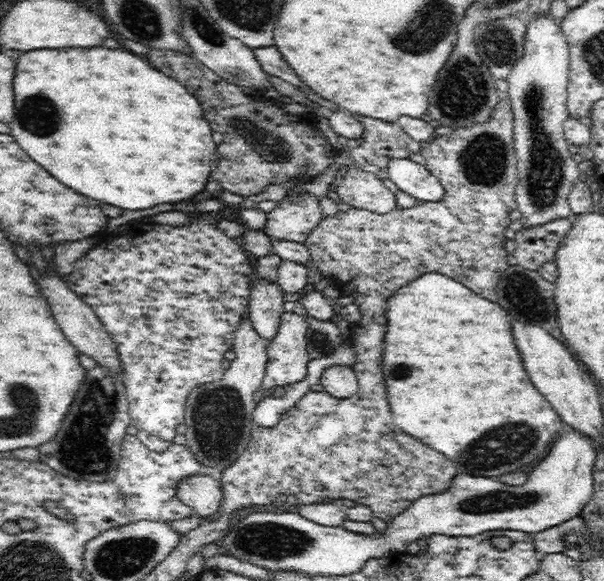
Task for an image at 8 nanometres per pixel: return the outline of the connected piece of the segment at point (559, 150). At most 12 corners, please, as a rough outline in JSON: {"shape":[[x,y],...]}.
{"shape":[[533,16],[512,68],[523,227],[570,215],[580,177],[569,118],[569,45]]}

